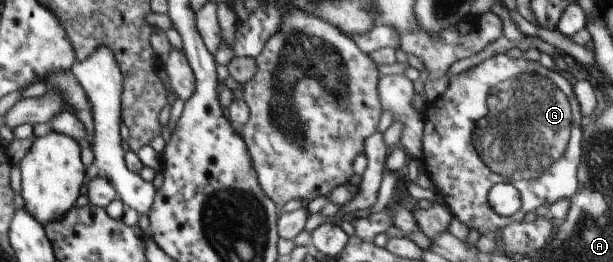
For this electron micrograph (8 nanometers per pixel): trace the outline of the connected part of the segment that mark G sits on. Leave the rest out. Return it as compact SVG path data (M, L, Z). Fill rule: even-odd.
M505 53L496 54L463 73L451 75L448 87L444 93L440 94L433 102L426 104L423 112L425 118L422 134L422 163L434 189L442 197L444 205L451 211L454 218L457 218L468 227L469 231L476 229L480 235L484 235L484 233L496 233L498 230L502 231L504 227L511 223L523 221L522 219L524 219L527 213L547 210L550 204L562 198L571 198L578 191L577 173L580 160L582 159L582 128L585 118L580 111L580 104L576 99L572 82L573 80L567 74L563 74L556 69L548 69L542 66L540 62L528 61L524 58L511 59ZM504 181L512 183L518 189L521 196L522 207L512 216L498 215L490 207L490 203L488 203L490 189L497 183Z

